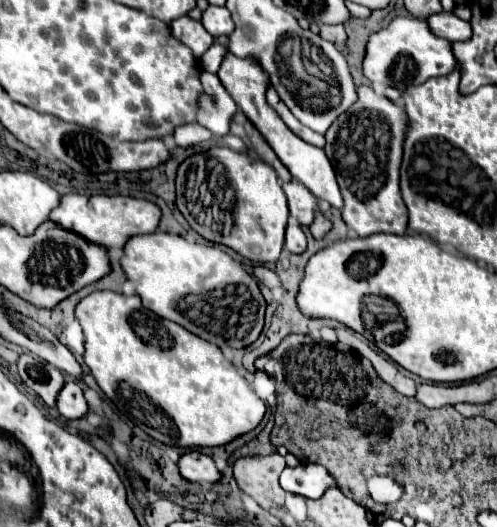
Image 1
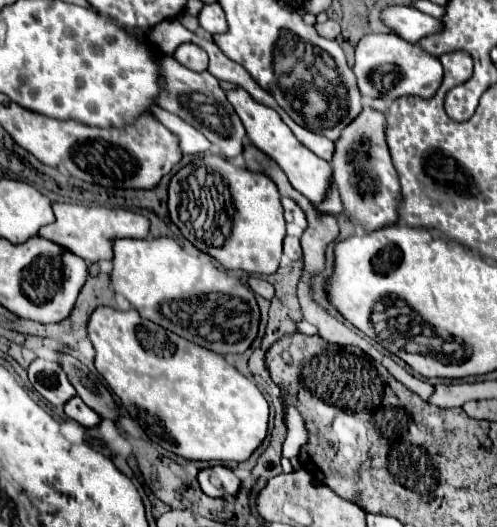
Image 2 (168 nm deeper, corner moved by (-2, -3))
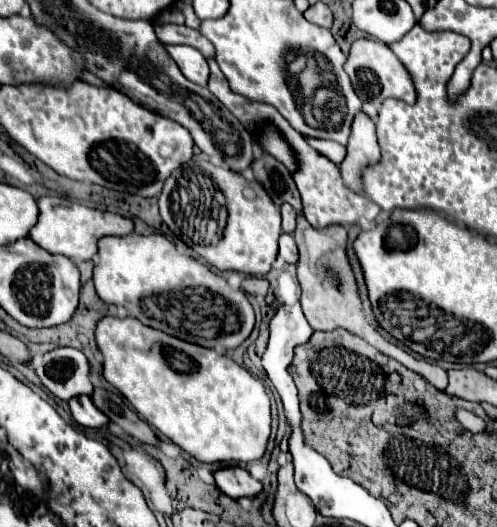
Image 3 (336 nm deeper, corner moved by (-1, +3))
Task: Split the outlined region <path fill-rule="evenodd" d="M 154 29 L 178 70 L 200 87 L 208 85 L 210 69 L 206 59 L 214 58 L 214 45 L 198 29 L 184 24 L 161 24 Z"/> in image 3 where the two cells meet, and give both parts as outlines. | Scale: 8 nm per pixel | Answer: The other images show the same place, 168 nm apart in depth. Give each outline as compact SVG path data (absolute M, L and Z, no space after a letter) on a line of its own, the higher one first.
M161 24L154 26L161 44L185 44L198 49L206 59L214 58L214 45L202 37L198 29L182 25Z
M164 44L178 70L194 84L208 85L210 69L206 58L195 47L185 44Z

